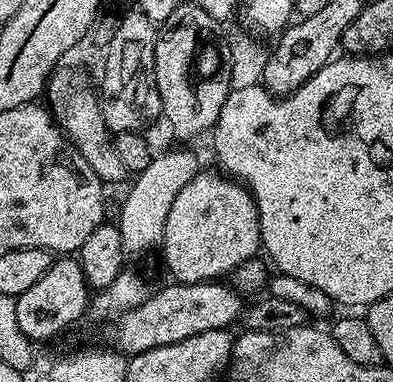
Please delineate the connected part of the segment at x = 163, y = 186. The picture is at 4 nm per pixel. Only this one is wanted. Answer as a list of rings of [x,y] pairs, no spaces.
[[[169,149],[166,153],[158,152],[151,163],[141,173],[132,178],[133,186],[129,189],[129,194],[125,197],[125,202],[121,205],[121,218],[115,221],[121,231],[121,241],[125,245],[126,254],[145,253],[148,249],[156,250],[161,244],[165,228],[167,227],[167,215],[171,211],[171,203],[175,203],[175,198],[179,196],[179,191],[195,179],[195,175],[202,172],[201,161],[189,149]]]

